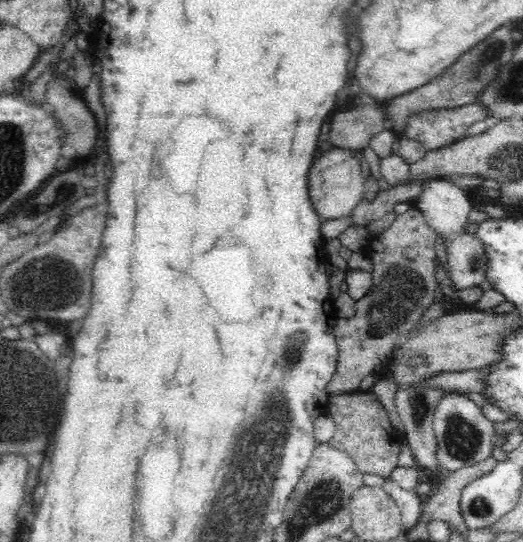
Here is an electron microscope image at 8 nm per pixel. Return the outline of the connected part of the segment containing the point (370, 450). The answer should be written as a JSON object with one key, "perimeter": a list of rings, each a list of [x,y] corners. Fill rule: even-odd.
{"perimeter":[[[372,392],[329,395],[327,412],[335,423],[334,436],[328,443],[340,449],[355,461],[361,474],[375,474],[389,479],[391,472],[397,468],[397,457],[405,436],[393,428],[383,405]]]}

